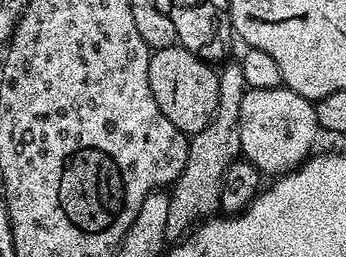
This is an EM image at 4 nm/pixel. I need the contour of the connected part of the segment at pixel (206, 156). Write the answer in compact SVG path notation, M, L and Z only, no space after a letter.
M231 59L218 70L219 94L217 111L205 128L194 134L187 143L187 158L181 175L170 186L169 223L167 235L171 239L182 239L200 223L208 220L219 209L221 183L229 163L233 163L241 153L241 131L239 112L241 99L247 94L245 75L241 75L238 60Z

